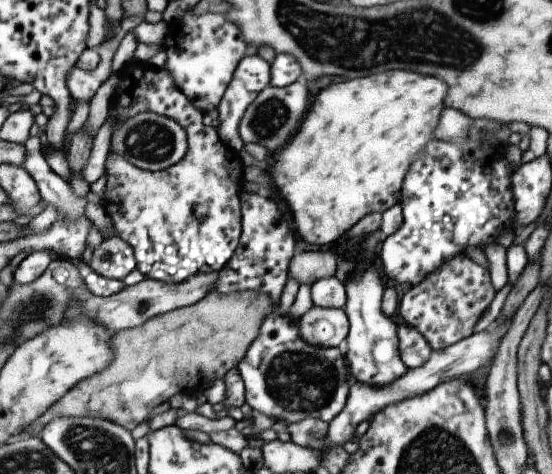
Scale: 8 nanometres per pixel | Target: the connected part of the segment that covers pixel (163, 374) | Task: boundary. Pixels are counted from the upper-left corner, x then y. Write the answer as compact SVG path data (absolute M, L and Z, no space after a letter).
M212 290L194 305L157 315L134 329L114 332L110 337L110 347L114 351L114 361L110 363L110 367L102 369L96 375L90 375L88 379L78 381L66 395L62 395L56 403L52 403L42 412L24 433L39 436L48 421L52 421L54 417L68 416L90 416L110 420L130 432L146 420L154 407L167 402L172 395L202 395L210 383L214 383L215 379L222 379L226 371L234 368L242 359L246 349L256 339L262 319L266 319L266 313L270 311L270 305L272 301L266 293L262 295L254 291L240 290L222 294Z

